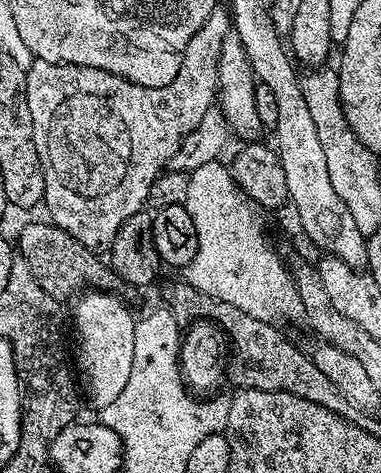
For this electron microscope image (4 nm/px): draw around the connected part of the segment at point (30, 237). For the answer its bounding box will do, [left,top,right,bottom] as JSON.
[17,221,121,301]

